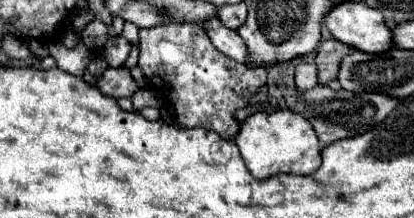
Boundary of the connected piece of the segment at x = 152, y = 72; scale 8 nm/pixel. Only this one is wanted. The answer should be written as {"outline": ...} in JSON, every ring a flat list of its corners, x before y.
{"outline":[[169,21,163,27,139,29,139,67,143,69,149,83,165,83,163,87,167,87,167,99,171,101,181,127,205,127,219,133,225,139,235,139,239,131,239,123,233,119,233,111,245,107,249,97,253,97,259,91,259,87,267,81,267,69,237,65,237,61,217,51,209,37,203,33,203,27,197,27,195,23]]}

